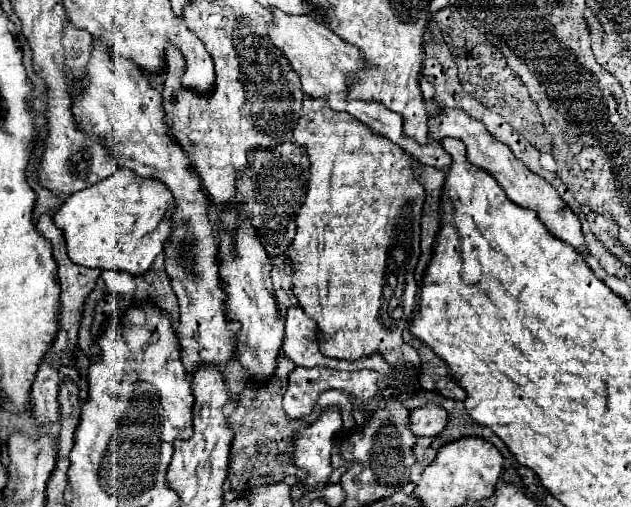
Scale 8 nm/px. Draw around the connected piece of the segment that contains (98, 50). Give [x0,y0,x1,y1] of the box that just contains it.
[74,41,240,375]

